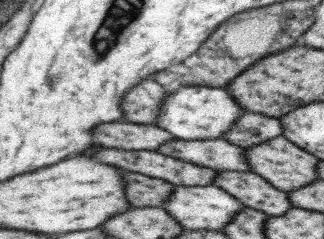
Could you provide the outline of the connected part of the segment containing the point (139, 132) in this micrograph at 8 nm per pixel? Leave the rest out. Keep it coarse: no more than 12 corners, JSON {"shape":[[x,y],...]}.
{"shape":[[109,122],[93,138],[105,148],[156,151],[169,132],[154,125]]}

